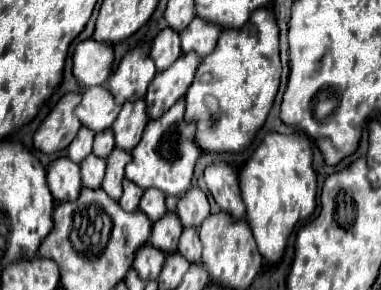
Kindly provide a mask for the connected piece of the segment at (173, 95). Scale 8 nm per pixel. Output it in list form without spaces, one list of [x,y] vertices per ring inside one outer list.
[[[190,51],[190,53],[182,53],[178,61],[174,61],[172,67],[168,67],[168,71],[156,73],[144,97],[150,119],[164,115],[180,97],[184,97],[188,85],[192,83],[198,63],[200,57]]]

